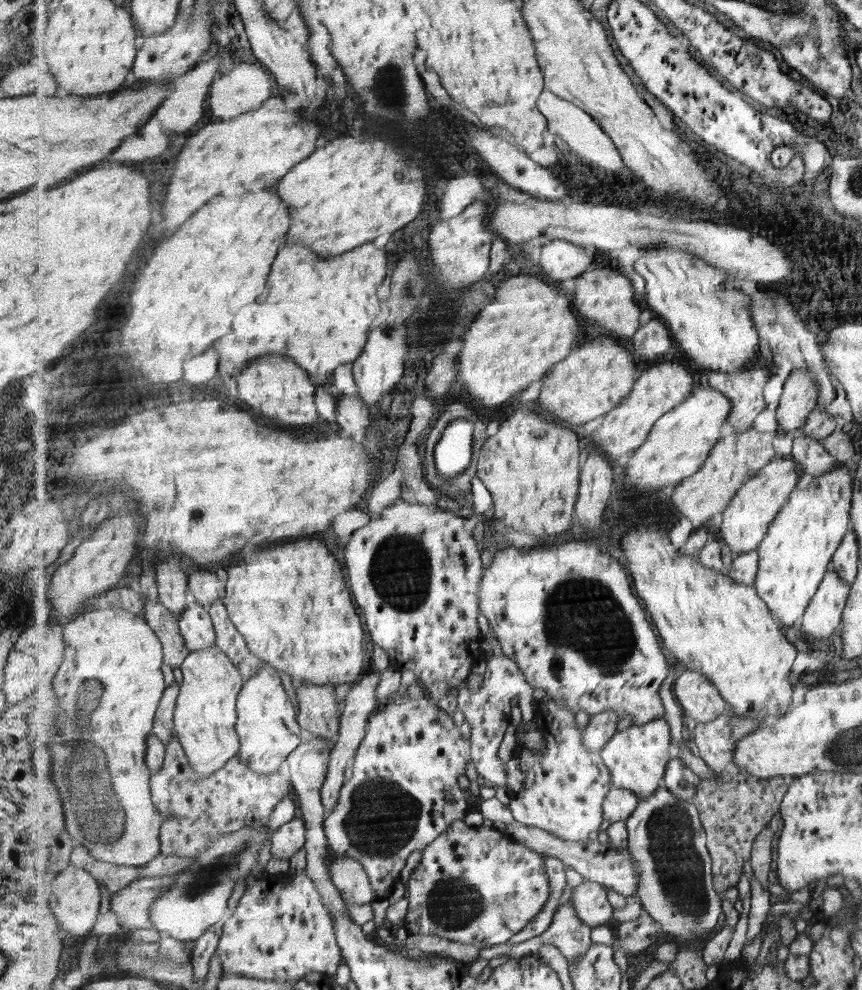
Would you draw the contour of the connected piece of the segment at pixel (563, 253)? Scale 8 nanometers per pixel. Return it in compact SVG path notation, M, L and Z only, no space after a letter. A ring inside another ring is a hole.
M555 239L542 247L539 266L544 276L559 283L569 278L577 279L594 266L596 250Z

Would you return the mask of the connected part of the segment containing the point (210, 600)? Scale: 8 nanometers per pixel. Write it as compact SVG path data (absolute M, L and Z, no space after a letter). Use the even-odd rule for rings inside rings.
M193 566L188 573L191 599L207 607L215 604L217 600L224 602L226 584L219 582L219 576L214 573L213 569L203 570Z

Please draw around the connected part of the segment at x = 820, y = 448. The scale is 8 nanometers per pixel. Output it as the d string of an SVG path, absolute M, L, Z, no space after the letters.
M803 431L793 440L791 458L799 462L803 473L813 477L831 472L839 465L835 458L825 450L822 441L806 436Z

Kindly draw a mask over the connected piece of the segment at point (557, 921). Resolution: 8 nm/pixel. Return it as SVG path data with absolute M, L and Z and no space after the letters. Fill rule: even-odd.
M571 898L558 908L551 927L536 937L539 944L551 944L561 949L570 964L587 954L593 944L592 927L577 916Z

